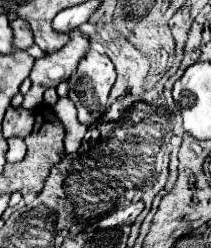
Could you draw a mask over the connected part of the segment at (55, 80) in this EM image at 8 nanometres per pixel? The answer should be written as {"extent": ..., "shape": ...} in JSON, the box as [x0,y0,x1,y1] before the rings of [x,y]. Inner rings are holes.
{"extent":[24,29,90,109],"shape":[[[80,29],[70,31],[70,43],[64,45],[62,49],[44,55],[42,59],[34,61],[30,79],[32,79],[32,87],[30,91],[24,95],[24,109],[34,109],[38,105],[42,105],[42,95],[46,89],[56,87],[58,83],[66,81],[70,77],[70,73],[78,67],[80,59],[86,55],[90,43],[88,39],[84,39],[80,35]]]}

